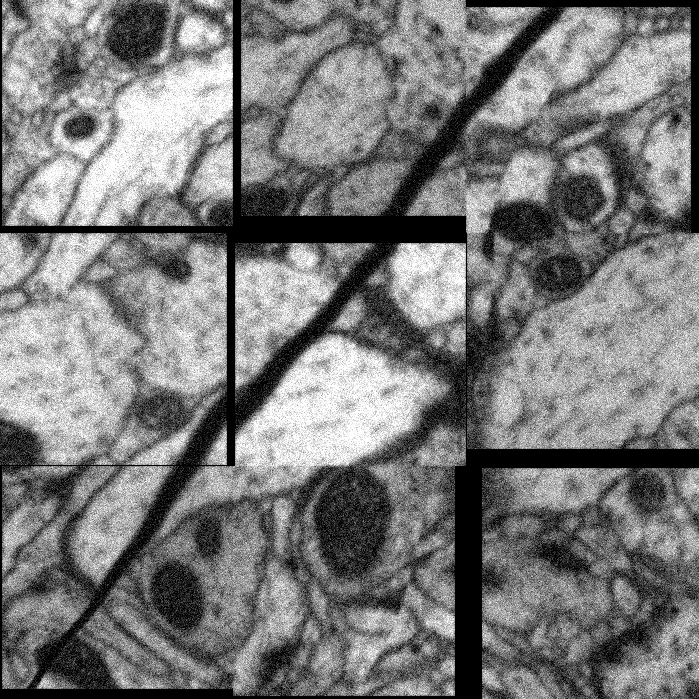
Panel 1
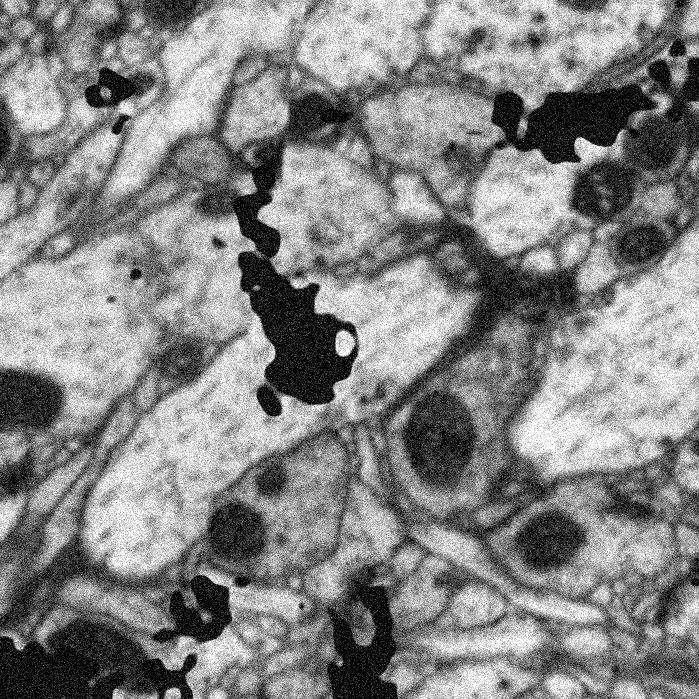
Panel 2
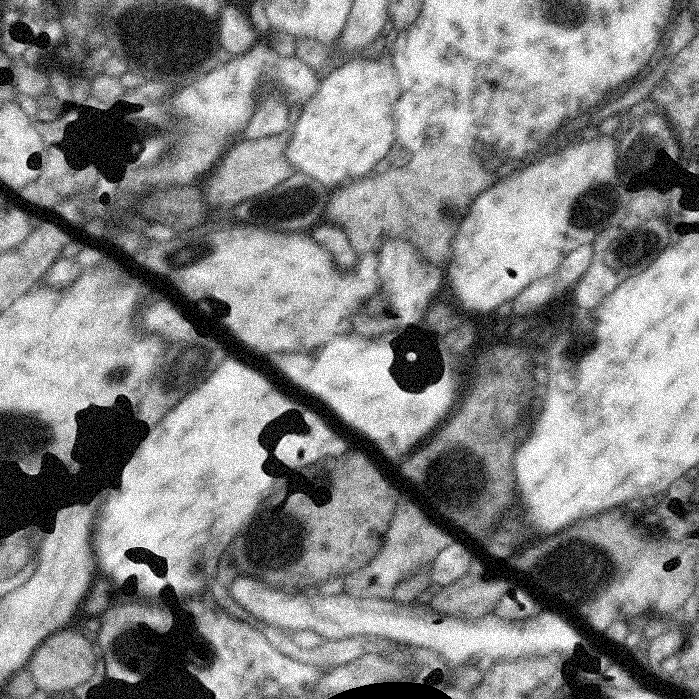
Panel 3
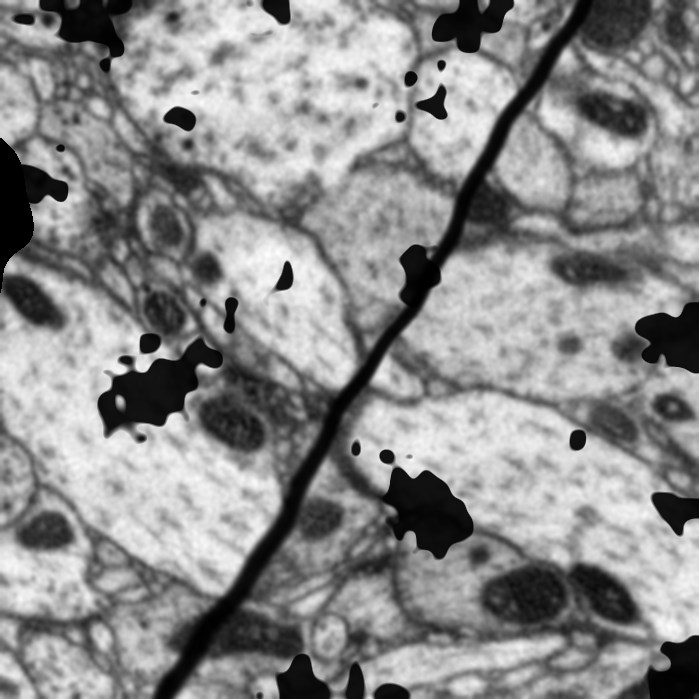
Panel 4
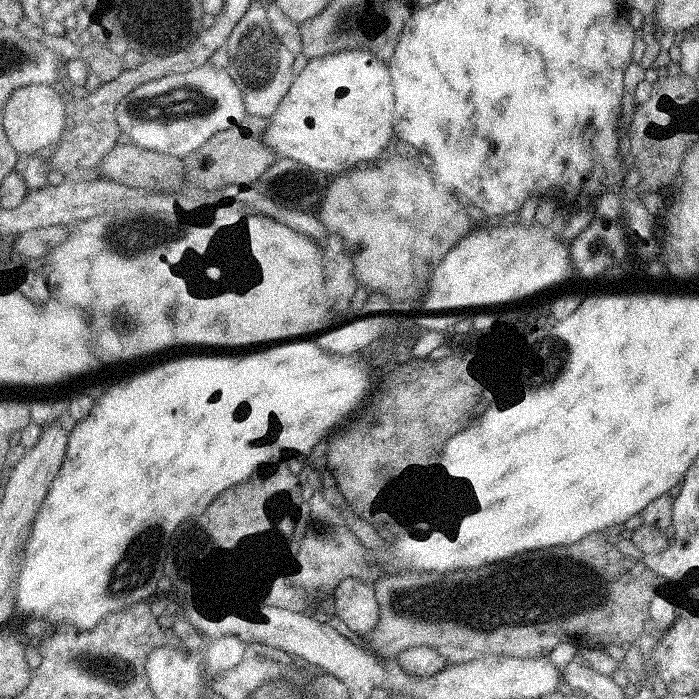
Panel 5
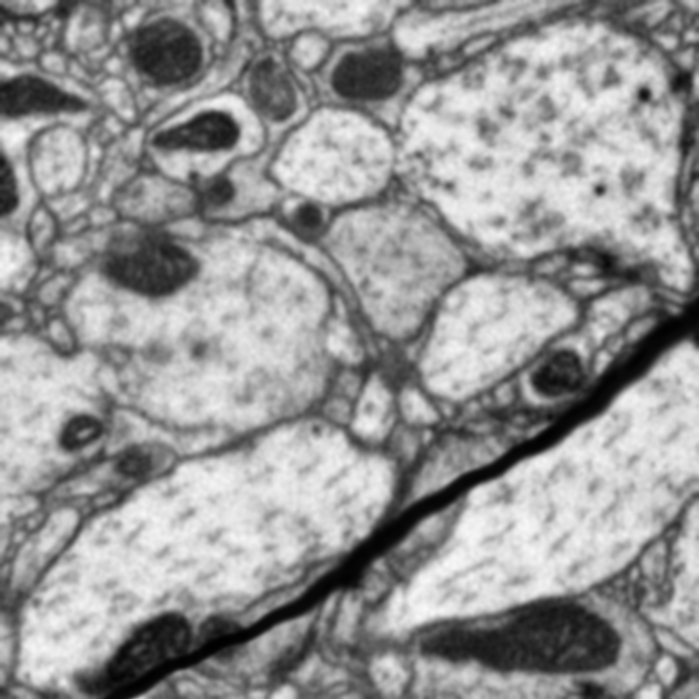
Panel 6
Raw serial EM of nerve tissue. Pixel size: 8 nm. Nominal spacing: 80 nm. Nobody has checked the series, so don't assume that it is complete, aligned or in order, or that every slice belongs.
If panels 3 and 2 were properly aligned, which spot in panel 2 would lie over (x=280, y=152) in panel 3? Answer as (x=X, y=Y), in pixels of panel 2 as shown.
(x=270, y=94)

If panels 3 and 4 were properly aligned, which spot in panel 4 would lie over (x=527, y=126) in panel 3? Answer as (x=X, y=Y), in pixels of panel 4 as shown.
(x=260, y=162)

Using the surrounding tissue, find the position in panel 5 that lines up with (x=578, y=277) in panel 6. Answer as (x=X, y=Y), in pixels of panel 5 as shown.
(x=549, y=231)

